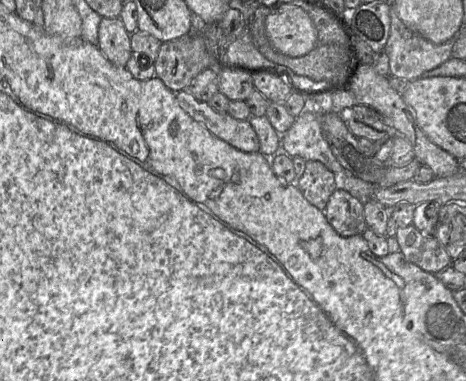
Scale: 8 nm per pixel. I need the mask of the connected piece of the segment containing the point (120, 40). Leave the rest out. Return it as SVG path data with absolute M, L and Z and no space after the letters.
M119 17L101 19L97 46L112 64L117 67L126 66L132 54L131 34Z

